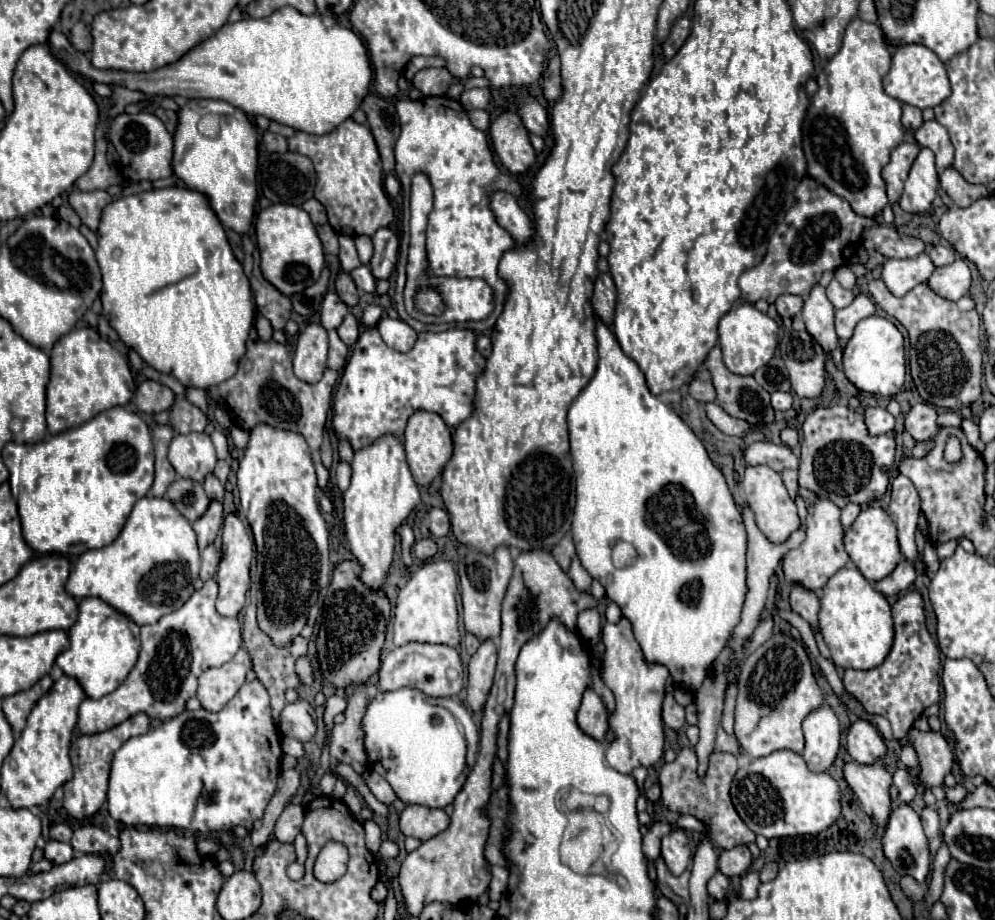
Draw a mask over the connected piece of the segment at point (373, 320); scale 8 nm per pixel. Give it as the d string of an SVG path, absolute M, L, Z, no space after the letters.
M376 303L368 305L368 307L366 307L366 311L364 311L364 317L362 317L364 325L376 325L376 323L378 323L378 319L382 317L382 313L384 313L384 309L382 309L380 305L376 305Z

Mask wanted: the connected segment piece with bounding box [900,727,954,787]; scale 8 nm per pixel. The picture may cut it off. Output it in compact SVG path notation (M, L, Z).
M912 727L900 745L910 745L916 749L920 759L920 769L924 771L924 783L928 787L940 787L946 773L954 765L954 755L948 741L936 731L920 731Z

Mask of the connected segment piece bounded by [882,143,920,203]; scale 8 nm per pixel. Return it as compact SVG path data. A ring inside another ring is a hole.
M900 143L892 153L890 153L890 163L884 167L882 177L886 181L888 187L888 199L890 203L896 203L900 193L902 193L902 185L908 177L908 171L912 167L912 161L916 159L920 147L916 143Z

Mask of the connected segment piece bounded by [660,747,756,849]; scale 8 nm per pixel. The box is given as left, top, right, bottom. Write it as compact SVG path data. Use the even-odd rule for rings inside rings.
M684 747L672 763L664 763L660 771L660 787L662 787L662 801L670 811L680 815L694 815L700 821L710 821L710 829L714 841L720 849L732 849L734 845L748 845L756 841L756 833L746 827L746 823L738 817L732 799L730 799L730 785L734 773L738 771L738 761L732 753L714 751L708 761L708 769L704 777L698 777L698 757L694 747Z

